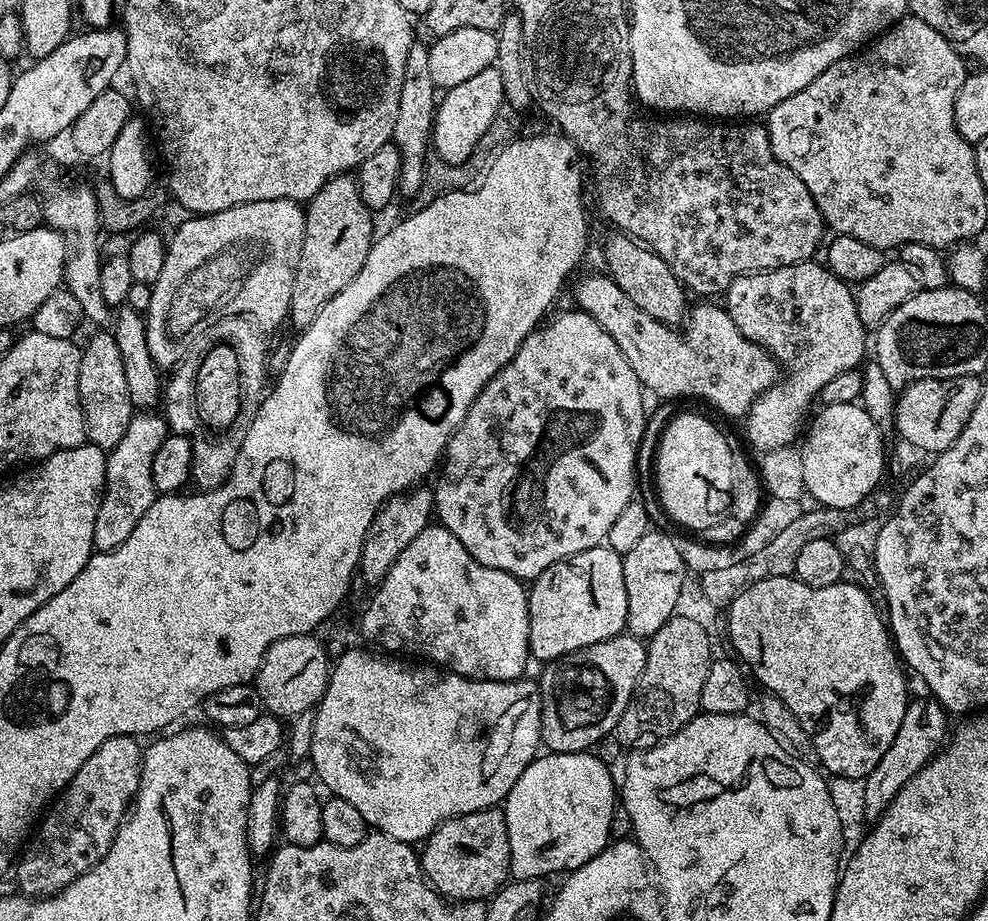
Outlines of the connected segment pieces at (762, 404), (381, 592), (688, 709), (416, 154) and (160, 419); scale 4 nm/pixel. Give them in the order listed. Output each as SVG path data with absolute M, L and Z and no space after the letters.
M810 259L781 268L753 270L745 276L735 276L726 293L726 307L730 318L734 318L734 326L742 330L747 340L765 348L782 369L776 385L764 391L748 409L747 443L752 443L760 454L795 445L805 427L808 407L817 403L822 386L826 386L826 382L833 380L837 374L842 374L842 370L856 368L865 359L866 329L862 318L858 318L853 289L823 263L816 263L815 259Z
M433 522L426 530L422 530L422 534L418 534L418 538L414 538L414 542L410 542L410 546L406 546L406 550L402 550L402 554L398 554L398 562L394 562L394 566L390 566L386 578L373 592L376 593L373 594L372 601L369 602L368 609L365 610L364 617L360 620L360 628L370 643L377 644L377 646L372 645L377 649L388 654L403 654L408 658L421 656L424 659L421 661L443 666L447 671L456 672L459 676L470 676L473 680L518 680L525 675L524 667L530 664L528 588L517 576L506 574L506 570L494 570L490 566L482 566L482 562L474 559L466 550L466 546L462 546L462 542L458 542L458 538L454 538L454 534L450 534L450 530L446 530L443 524Z
M677 614L671 616L666 626L662 626L662 630L658 630L658 634L654 634L647 641L648 653L642 678L638 678L634 694L626 710L622 710L622 718L618 718L616 723L615 736L624 750L643 750L659 744L661 740L673 736L682 726L686 726L686 722L693 720L701 711L702 686L714 659L708 632L705 625L694 622L687 614Z
M414 42L406 50L406 70L402 73L402 94L398 98L398 118L394 118L391 143L400 151L399 195L415 197L424 181L424 165L430 156L432 127L436 117L438 89L430 75L430 47Z
M140 410L133 415L130 426L126 426L126 434L122 434L122 442L107 453L108 465L104 479L104 497L100 500L98 522L94 522L93 549L97 552L114 550L138 526L142 514L150 510L157 498L157 490L152 477L154 454L158 454L158 446L170 435L170 429L163 415L152 410Z

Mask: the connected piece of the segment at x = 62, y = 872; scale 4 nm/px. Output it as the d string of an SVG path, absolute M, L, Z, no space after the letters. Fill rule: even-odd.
M115 736L102 742L102 746L82 762L72 781L55 797L50 811L39 821L34 835L19 853L14 876L16 872L19 891L23 895L39 898L58 894L108 853L116 829L136 798L143 761L142 744L137 737Z

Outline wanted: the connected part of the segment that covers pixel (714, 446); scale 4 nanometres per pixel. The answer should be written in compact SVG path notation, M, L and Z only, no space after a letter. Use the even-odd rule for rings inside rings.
M684 412L681 416L676 416L664 428L664 433L660 436L660 449L656 452L656 488L660 491L660 504L668 511L668 516L676 524L681 524L684 528L693 528L693 533L699 534L706 530L706 526L714 526L724 516L729 515L732 507L732 447L728 444L728 436L720 433L710 421L704 416L695 416L692 412Z

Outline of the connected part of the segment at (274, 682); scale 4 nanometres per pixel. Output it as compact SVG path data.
M312 634L287 636L266 650L254 681L265 713L281 718L295 718L303 711L315 709L320 703L328 685L330 655L327 647L321 642L319 644L316 638Z

